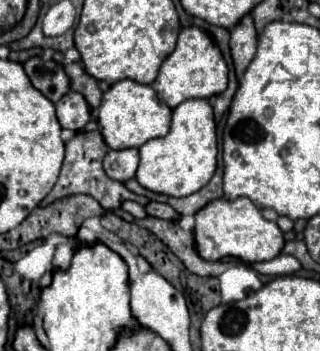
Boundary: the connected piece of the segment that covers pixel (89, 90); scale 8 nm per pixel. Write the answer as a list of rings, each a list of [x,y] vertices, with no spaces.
[[[66,64],[64,72],[70,78],[70,90],[82,94],[90,108],[98,108],[100,98],[102,98],[102,92],[98,88],[98,80],[92,78],[90,74],[86,74],[80,64]]]

